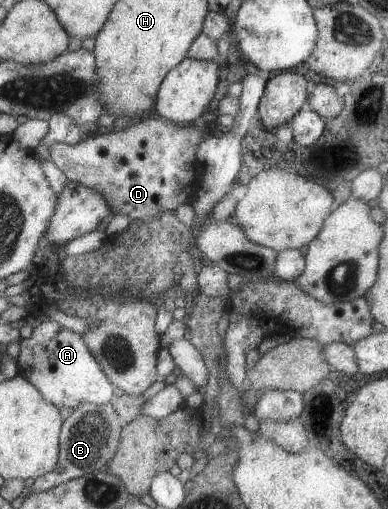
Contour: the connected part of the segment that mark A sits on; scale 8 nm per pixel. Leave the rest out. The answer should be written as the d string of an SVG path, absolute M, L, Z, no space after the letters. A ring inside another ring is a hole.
M49 320L41 322L30 338L23 338L18 345L16 360L19 373L27 375L27 379L43 392L47 401L72 410L82 403L102 406L109 404L109 401L115 402L119 391L95 357L94 351L91 351L85 334Z

